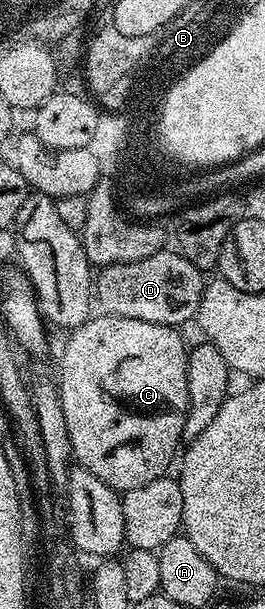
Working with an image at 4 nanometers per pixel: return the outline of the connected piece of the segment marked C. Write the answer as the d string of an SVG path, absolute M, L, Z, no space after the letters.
M92 315L87 318L87 322L81 327L70 330L67 342L63 345L63 354L59 357L59 377L57 376L57 388L59 391L59 398L61 399L61 411L65 411L65 427L69 431L69 439L71 440L71 451L74 460L78 464L84 465L89 471L93 471L93 475L97 475L97 479L101 479L109 487L113 487L116 491L126 491L128 489L136 489L137 487L145 487L149 483L153 483L158 477L164 476L168 472L167 469L171 465L171 460L176 460L177 454L180 452L181 444L184 440L183 428L185 427L185 415L187 414L187 408L189 407L189 387L187 386L187 354L189 352L188 346L183 346L183 337L178 328L174 325L162 325L161 323L147 323L145 319L127 319L125 317L113 317L110 315Z

